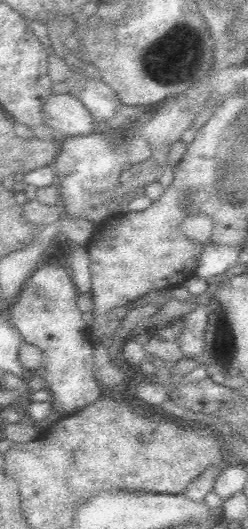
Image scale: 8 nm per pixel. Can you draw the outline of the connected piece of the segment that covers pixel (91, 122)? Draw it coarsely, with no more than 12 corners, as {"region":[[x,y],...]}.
{"region":[[66,92],[48,96],[43,126],[68,136],[100,127]]}

